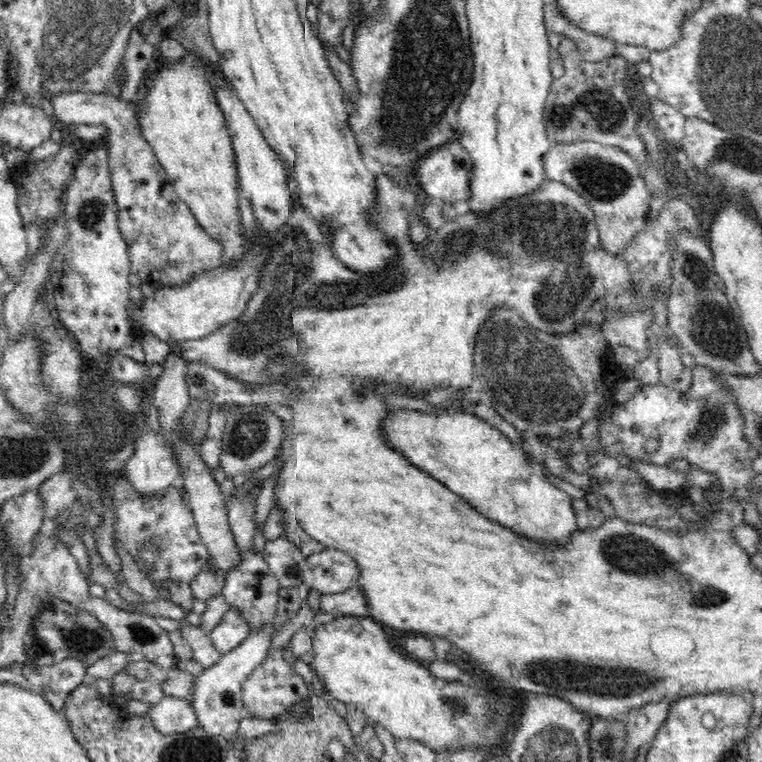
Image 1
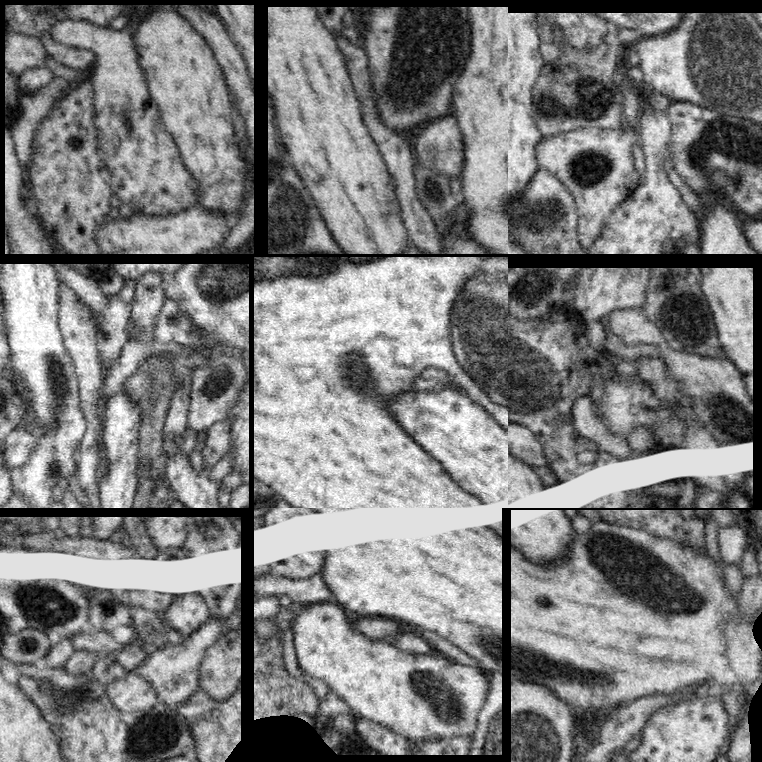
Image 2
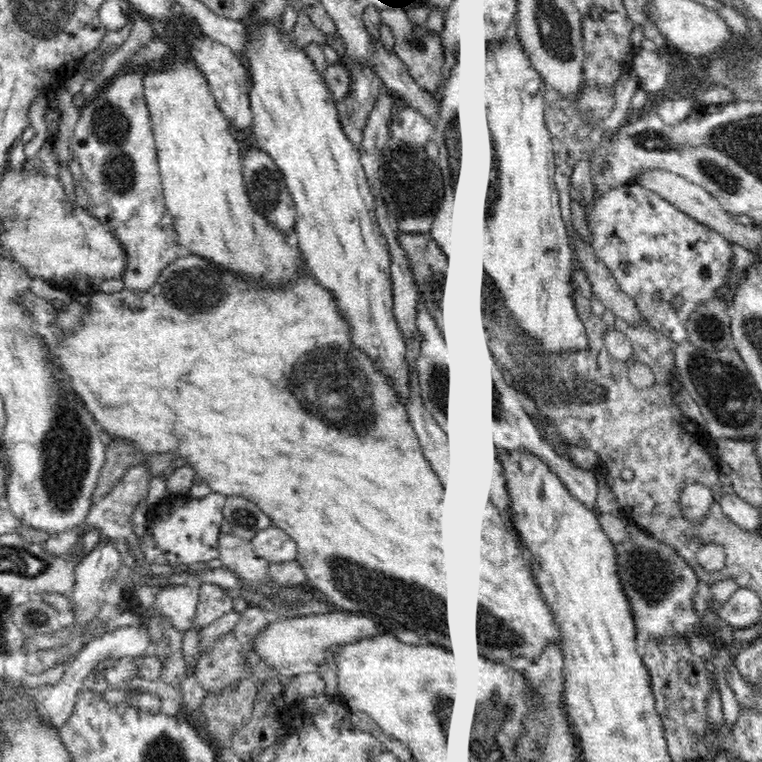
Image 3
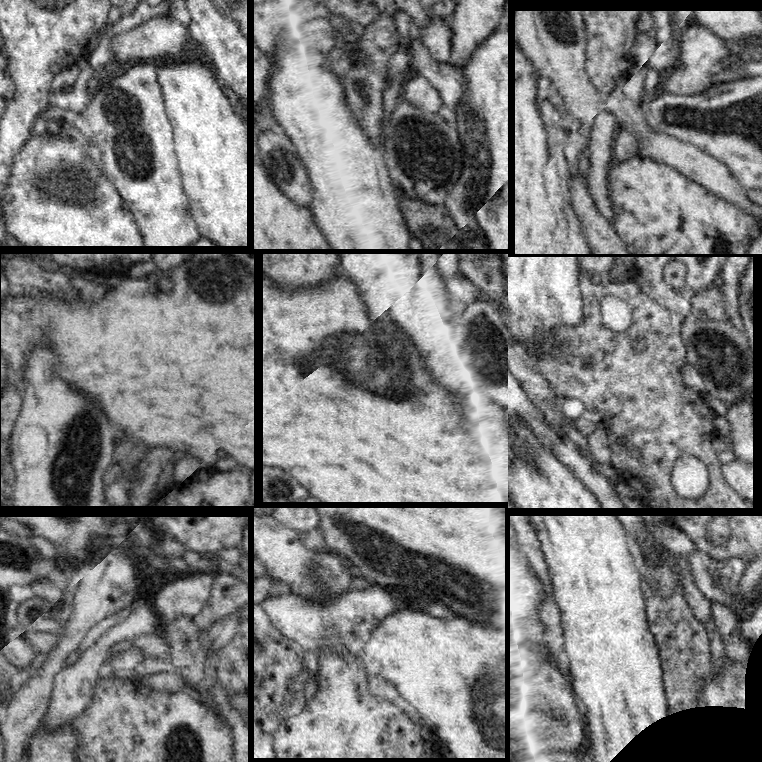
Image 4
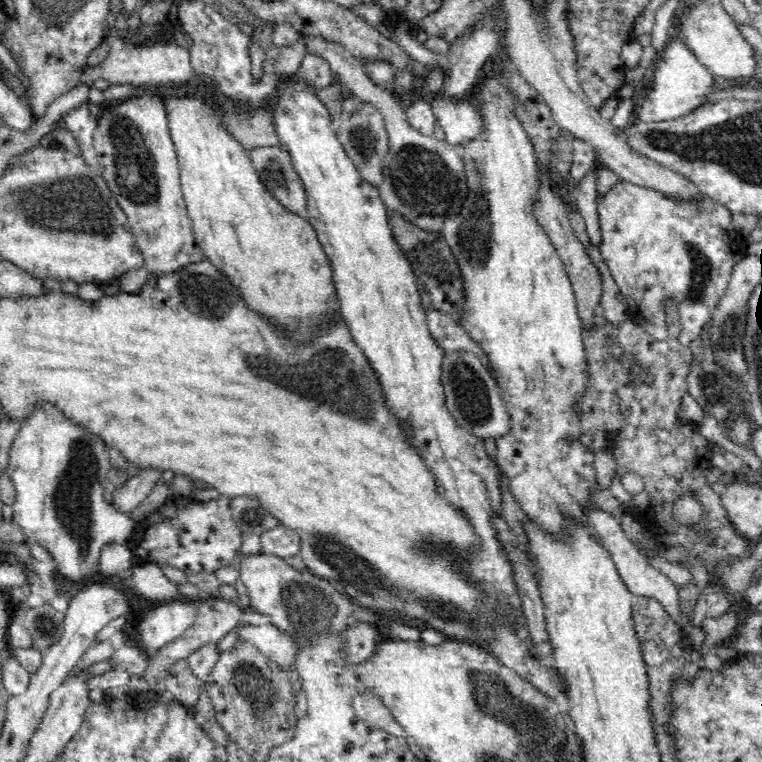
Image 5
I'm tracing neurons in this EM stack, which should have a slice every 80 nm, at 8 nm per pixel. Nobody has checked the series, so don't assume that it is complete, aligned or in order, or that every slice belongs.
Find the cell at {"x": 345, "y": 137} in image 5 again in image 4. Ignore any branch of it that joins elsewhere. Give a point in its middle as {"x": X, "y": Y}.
{"x": 364, "y": 86}

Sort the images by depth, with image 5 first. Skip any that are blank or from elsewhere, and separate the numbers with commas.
5, 4, 3, 2, 1

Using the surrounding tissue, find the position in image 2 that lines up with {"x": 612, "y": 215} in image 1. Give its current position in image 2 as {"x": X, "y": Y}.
{"x": 595, "y": 201}

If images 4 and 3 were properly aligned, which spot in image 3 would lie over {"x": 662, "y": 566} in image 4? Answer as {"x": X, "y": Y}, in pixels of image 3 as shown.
{"x": 657, "y": 593}

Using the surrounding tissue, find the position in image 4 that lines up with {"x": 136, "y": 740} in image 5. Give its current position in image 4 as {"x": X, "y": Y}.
{"x": 143, "y": 722}

